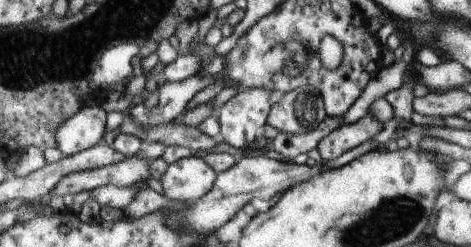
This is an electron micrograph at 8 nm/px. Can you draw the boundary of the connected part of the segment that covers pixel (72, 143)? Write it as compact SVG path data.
M84 105L56 128L54 142L63 156L94 148L104 134L106 113L98 105Z

